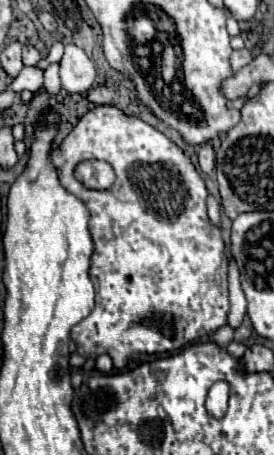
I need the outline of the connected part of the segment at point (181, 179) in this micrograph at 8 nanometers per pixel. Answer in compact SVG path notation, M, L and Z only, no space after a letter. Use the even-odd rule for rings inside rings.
M101 105L101 107L95 107L91 109L89 113L85 113L77 127L73 127L73 131L63 139L63 143L51 151L51 161L53 161L53 167L57 169L57 175L59 175L59 181L61 185L73 193L75 197L79 197L85 207L89 209L89 231L91 231L91 239L93 239L93 255L91 255L91 267L89 267L89 277L95 285L95 309L79 323L71 329L71 339L75 341L77 345L77 353L83 355L83 357L99 357L103 353L107 353L111 359L113 359L113 365L115 369L123 369L123 365L127 363L127 359L135 353L173 353L173 351L179 351L181 347L189 345L191 341L207 335L207 333L213 333L217 331L219 327L223 327L227 323L227 317L230 309L230 303L228 299L228 263L225 257L225 244L222 240L221 231L209 220L207 214L207 207L205 207L205 199L207 199L207 189L205 189L205 181L201 179L201 175L197 173L195 165L191 163L191 159L169 139L165 137L161 131L157 131L155 127L151 127L149 123L141 121L139 117L131 117L131 115L125 115L123 111L119 111L117 107L113 105ZM87 159L101 159L101 161L113 161L113 169L117 173L117 179L113 183L111 189L103 191L103 193L97 193L97 191L91 191L91 189L85 189L75 177L73 177L73 167L79 163L79 161L87 161ZM161 319L165 321L165 327L167 331L161 329Z

